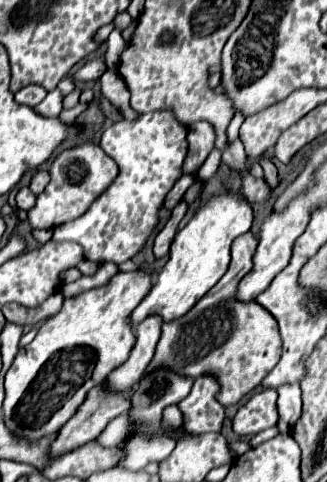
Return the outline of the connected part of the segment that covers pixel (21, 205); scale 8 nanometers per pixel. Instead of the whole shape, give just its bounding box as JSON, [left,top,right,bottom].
[16,187,36,211]

